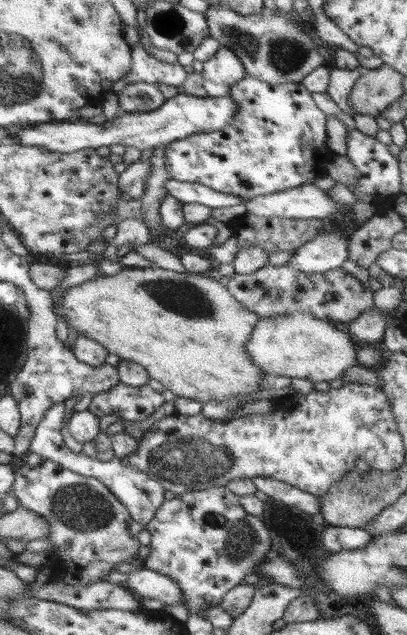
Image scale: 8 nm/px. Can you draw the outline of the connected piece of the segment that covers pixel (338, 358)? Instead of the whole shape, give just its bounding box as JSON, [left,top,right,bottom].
[244,312,359,384]

